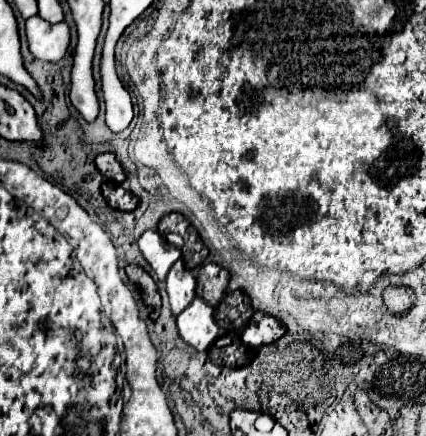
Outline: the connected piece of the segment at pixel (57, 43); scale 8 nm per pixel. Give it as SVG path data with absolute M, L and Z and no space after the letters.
M41 16L27 18L27 42L37 60L59 62L69 46L69 26L65 22L51 24Z

